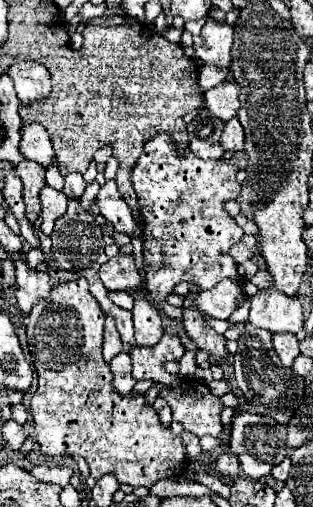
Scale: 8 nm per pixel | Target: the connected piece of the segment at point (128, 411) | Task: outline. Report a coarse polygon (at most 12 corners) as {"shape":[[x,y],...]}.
{"shape":[[85,278],[27,320],[43,454],[149,488],[183,472],[181,436],[117,396]]}

